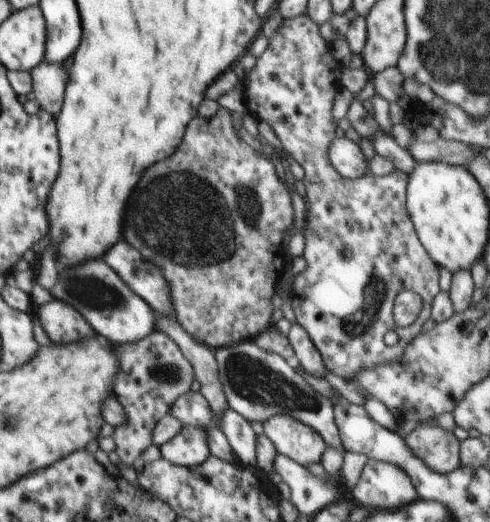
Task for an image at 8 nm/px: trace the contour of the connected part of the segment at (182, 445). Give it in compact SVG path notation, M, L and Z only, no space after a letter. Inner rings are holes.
M186 425L173 439L160 445L163 458L178 466L201 465L210 455L205 427Z

